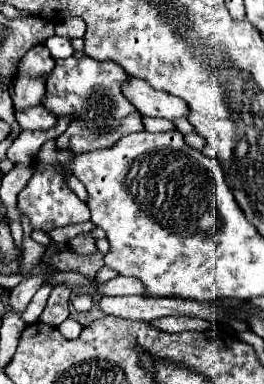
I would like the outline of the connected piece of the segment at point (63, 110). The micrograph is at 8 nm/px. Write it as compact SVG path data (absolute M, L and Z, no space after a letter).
M69 57L69 59L57 59L53 71L47 75L47 93L41 99L41 105L55 117L71 117L71 123L65 133L89 133L89 151L95 149L105 149L115 145L121 137L135 133L135 131L145 131L143 127L143 117L141 113L133 107L133 103L123 95L121 85L129 81L129 75L121 65L113 61L93 61L89 57Z

